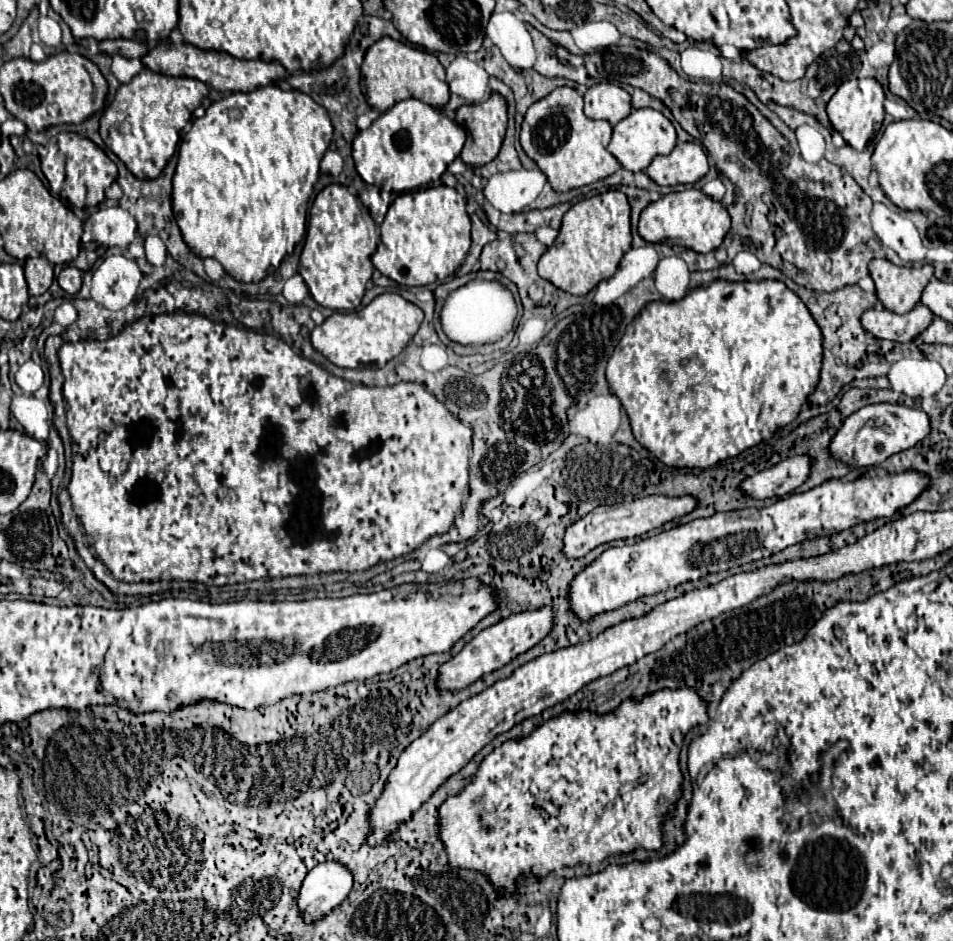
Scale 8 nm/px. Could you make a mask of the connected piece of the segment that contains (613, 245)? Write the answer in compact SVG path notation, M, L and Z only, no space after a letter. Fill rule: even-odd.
M622 191L594 195L568 209L562 219L560 237L538 261L538 275L570 295L586 295L600 281L616 273L622 255L630 251L630 243L630 205L626 195Z

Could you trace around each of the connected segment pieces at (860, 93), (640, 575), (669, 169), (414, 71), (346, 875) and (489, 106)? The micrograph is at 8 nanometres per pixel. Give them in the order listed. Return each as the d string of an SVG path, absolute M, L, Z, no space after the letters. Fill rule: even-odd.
M850 79L844 81L838 91L832 95L832 99L826 105L828 119L832 127L844 137L844 141L862 151L866 149L866 143L880 131L884 121L884 89L876 79Z
M916 471L894 475L876 473L850 483L830 479L820 487L778 499L762 509L752 507L714 513L712 517L696 519L636 541L634 545L610 547L592 563L588 563L574 577L574 581L570 581L570 611L574 611L580 621L590 621L596 615L614 611L630 601L636 601L638 597L654 595L658 591L676 587L678 583L696 581L708 573L726 571L730 567L740 567L744 563L770 557L810 537L826 537L850 529L856 523L866 523L876 517L892 517L896 511L912 503L928 487L928 483L930 481Z
M678 143L670 155L658 155L646 175L658 185L696 183L708 173L708 157L698 143Z
M382 37L368 49L362 63L362 77L368 103L380 113L388 111L394 103L408 97L420 99L422 103L428 103L432 107L444 107L450 99L450 89L444 79L444 67L438 57L434 53L406 45L402 41L394 41L390 37Z
M328 861L316 865L298 891L298 911L304 917L304 923L316 923L318 919L332 913L350 893L352 873L346 865Z
M492 93L492 97L480 105L462 105L458 111L456 111L456 123L460 123L468 135L470 135L470 141L464 143L464 149L460 153L460 159L466 163L466 165L474 165L474 167L482 167L486 163L490 163L500 147L502 147L502 139L504 139L504 133L506 133L506 123L508 123L508 117L506 117L506 101L500 93Z

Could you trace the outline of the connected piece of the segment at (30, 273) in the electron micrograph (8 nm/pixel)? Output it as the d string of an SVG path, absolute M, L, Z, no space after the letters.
M44 257L26 259L24 275L26 275L26 283L28 283L28 293L30 295L46 293L48 287L52 285L52 281L54 281L54 269Z

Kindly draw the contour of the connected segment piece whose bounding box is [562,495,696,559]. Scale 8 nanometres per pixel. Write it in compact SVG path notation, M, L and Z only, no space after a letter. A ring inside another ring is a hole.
M654 495L654 497L642 497L632 503L618 503L618 505L600 505L592 509L586 517L580 521L572 523L562 539L562 553L570 559L584 557L588 551L602 543L610 543L614 539L632 539L640 537L652 529L662 527L666 521L678 519L686 513L690 513L696 507L696 499L692 497L664 497L664 495Z

